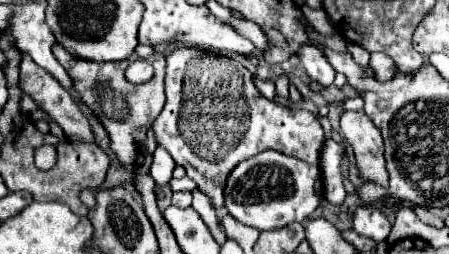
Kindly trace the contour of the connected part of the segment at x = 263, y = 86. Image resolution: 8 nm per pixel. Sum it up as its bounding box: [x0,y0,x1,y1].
[254,76,276,100]

